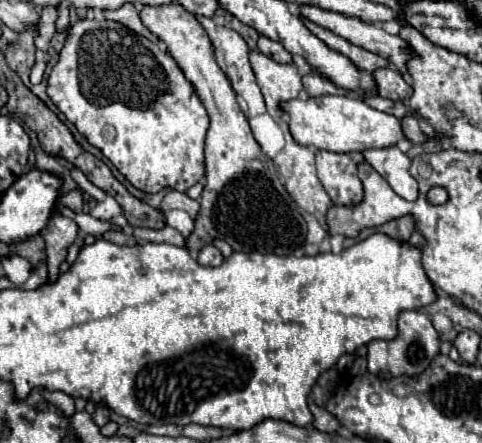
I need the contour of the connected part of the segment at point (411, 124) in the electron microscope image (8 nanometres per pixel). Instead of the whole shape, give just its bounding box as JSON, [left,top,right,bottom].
[400,115,426,143]

